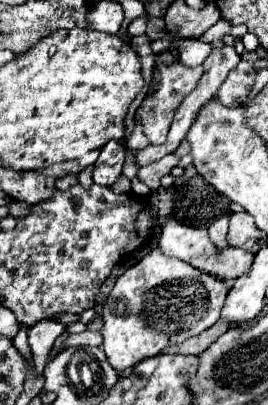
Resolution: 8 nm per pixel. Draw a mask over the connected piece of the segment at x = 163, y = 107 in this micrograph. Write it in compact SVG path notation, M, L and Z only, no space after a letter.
M175 61L173 65L157 63L157 69L161 75L161 81L159 81L157 89L137 109L137 117L143 123L143 131L149 139L149 143L153 143L153 145L161 145L167 139L167 131L169 131L169 125L173 121L173 113L175 113L177 105L181 103L181 99L185 99L185 95L189 95L189 91L193 91L193 87L197 85L197 81L201 77L201 67L189 69L189 67L181 65L179 61Z

